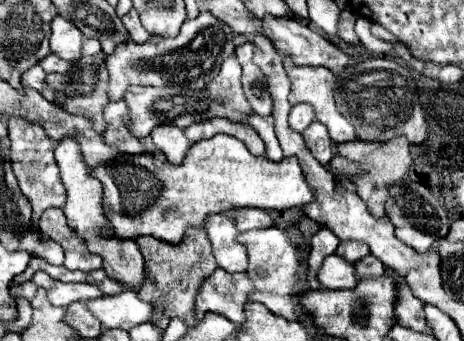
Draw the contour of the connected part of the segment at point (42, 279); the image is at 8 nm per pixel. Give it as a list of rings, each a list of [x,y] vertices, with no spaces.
[[[36,272],[32,282],[36,286],[46,288],[50,304],[56,304],[56,306],[68,306],[72,302],[88,302],[104,296],[94,284],[64,284],[64,282],[52,280],[46,272]]]

